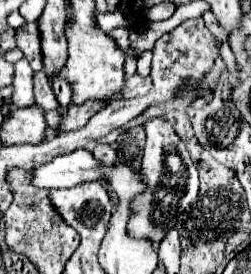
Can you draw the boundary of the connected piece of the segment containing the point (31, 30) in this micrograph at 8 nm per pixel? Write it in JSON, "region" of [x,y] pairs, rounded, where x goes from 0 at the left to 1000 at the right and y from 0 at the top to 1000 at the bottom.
{"region":[[[96,88],[64,109],[64,168],[112,204],[127,255],[175,248],[175,204],[159,190],[159,109],[151,88]]]}

